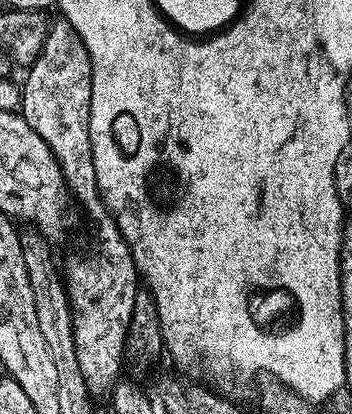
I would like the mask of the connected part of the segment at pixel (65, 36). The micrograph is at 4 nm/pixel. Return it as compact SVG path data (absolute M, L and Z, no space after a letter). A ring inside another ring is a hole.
M60 17L57 20L57 23L51 24L50 30L44 37L44 44L41 45L41 53L36 63L27 68L28 76L25 77L24 83L22 82L22 114L30 129L34 129L34 133L38 133L42 141L46 141L50 153L58 161L64 184L68 187L69 196L74 197L75 206L79 210L81 207L85 217L92 222L92 239L96 242L96 255L80 255L77 259L66 260L62 263L62 278L64 291L68 294L68 304L72 310L72 332L78 357L78 369L82 369L82 377L93 396L107 396L122 375L120 367L122 371L124 343L134 313L134 297L138 290L138 272L128 243L118 229L116 218L108 212L108 206L100 196L98 177L94 173L92 142L88 132L90 93L92 92L90 57L86 53L86 45L82 37L71 27L67 19Z

